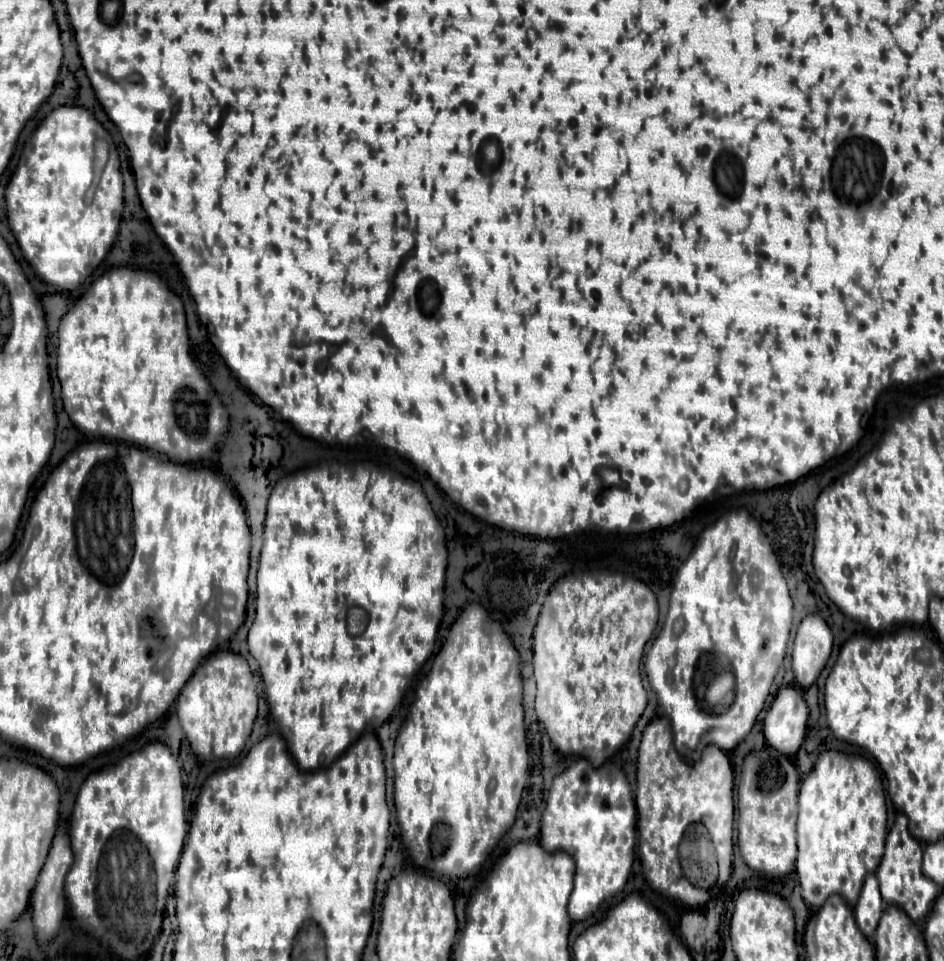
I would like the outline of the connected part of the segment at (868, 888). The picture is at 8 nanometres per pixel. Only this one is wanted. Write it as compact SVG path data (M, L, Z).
M872 872L866 876L866 884L864 884L862 894L854 908L856 924L868 938L872 938L882 912L884 912L884 900L880 896L880 884Z

